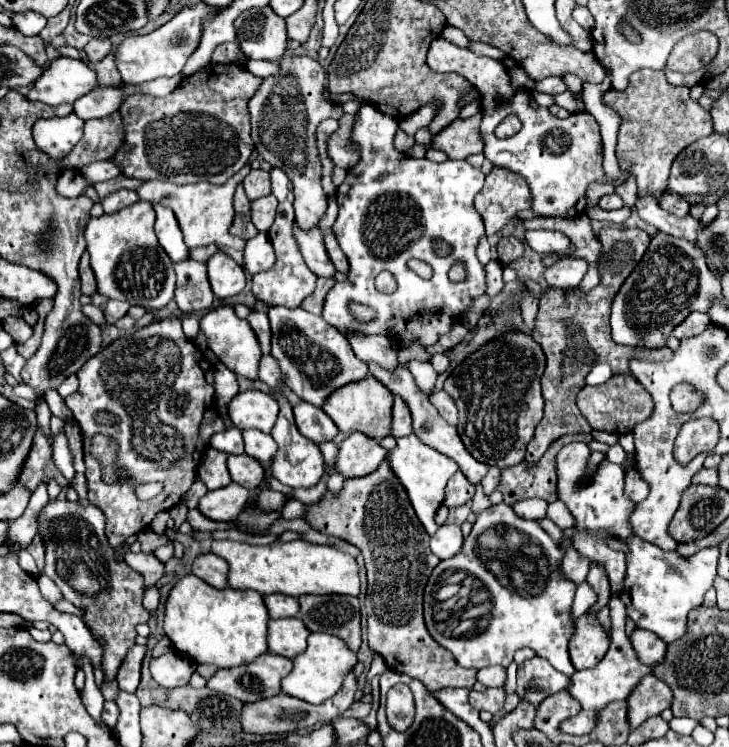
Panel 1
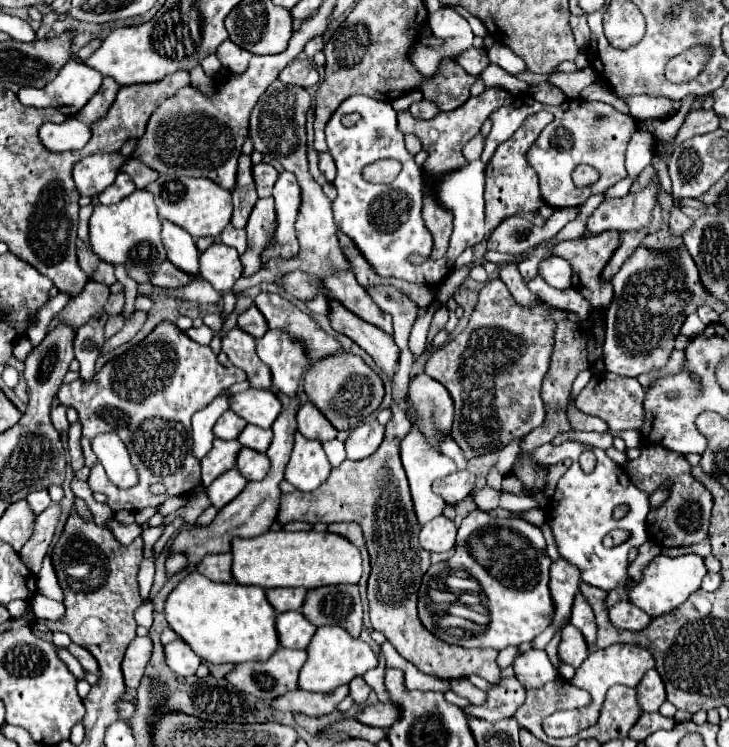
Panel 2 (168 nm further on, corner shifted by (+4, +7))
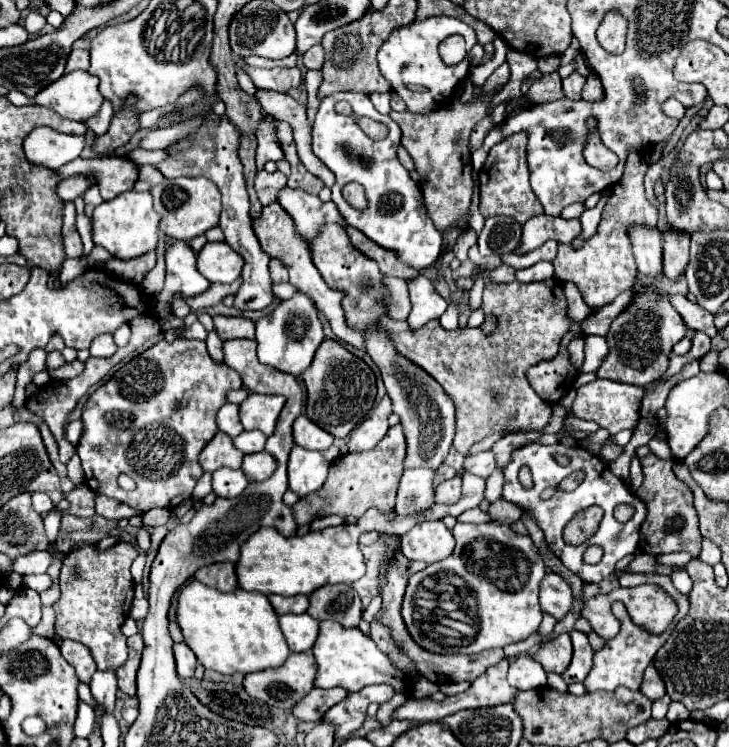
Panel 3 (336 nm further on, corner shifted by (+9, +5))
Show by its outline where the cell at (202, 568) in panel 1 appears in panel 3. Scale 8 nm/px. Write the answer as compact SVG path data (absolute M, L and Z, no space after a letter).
M215 562L215 564L203 566L195 572L195 578L221 592L233 592L237 588L237 576L235 576L233 562Z

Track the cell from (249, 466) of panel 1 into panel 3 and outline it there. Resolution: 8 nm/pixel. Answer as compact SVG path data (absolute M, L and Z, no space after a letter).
M265 450L257 452L257 454L245 454L243 466L241 466L241 470L249 482L263 482L265 478L269 478L273 474L275 468L277 468L275 458Z

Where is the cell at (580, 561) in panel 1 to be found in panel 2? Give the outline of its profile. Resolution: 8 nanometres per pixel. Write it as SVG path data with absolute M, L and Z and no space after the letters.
M558 560L550 566L550 594L554 596L554 624L550 624L550 628L546 628L546 632L542 632L532 642L534 648L546 648L546 644L570 618L578 584L580 584L580 572L578 568L572 568L570 562Z

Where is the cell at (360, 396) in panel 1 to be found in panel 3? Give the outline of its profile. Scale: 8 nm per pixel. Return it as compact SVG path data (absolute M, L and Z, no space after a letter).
M323 340L317 348L317 354L301 376L307 388L307 416L325 432L333 434L335 438L347 438L349 432L365 420L369 414L375 396L375 374L373 370L357 356L353 356L341 342L337 340Z

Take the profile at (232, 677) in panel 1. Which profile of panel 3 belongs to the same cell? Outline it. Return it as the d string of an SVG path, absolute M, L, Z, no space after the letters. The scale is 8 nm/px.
M289 654L289 658L285 660L285 664L277 666L277 668L267 668L267 670L259 670L259 672L249 672L245 674L243 680L243 688L257 700L269 704L269 706L277 706L283 710L289 710L295 702L299 702L311 688L313 688L313 678L317 672L317 664L313 654Z

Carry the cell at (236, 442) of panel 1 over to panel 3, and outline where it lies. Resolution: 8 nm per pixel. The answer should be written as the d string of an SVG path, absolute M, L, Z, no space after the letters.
M225 404L217 412L217 428L231 438L239 436L243 432L243 426L239 422L239 406L237 404Z

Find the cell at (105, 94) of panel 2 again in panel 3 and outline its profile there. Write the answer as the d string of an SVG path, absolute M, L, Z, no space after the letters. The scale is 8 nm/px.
M105 100L103 106L101 106L101 110L99 110L99 114L93 116L93 118L89 118L89 120L85 120L85 126L89 130L93 130L95 134L105 134L107 128L109 128L111 118L113 118L113 106L111 106L109 100Z

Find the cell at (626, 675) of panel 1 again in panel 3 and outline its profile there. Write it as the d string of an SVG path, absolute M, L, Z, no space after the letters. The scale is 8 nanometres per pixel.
M626 573L619 578L619 584L621 587L629 587L635 584L637 580L646 580L647 584L656 584L664 588L665 592L675 600L679 612L677 612L676 618L662 634L649 634L645 630L641 630L641 626L637 626L629 618L629 612L627 612L625 604L615 602L613 604L613 614L617 616L617 620L621 620L621 632L613 640L607 640L605 646L599 652L595 652L595 656L593 656L593 668L591 668L591 672L587 674L587 678L583 682L585 688L587 688L587 692L593 692L593 690L615 690L617 686L627 686L629 690L639 690L645 668L653 662L655 652L661 648L661 644L665 644L667 636L670 636L677 622L685 617L687 610L689 610L687 596L677 594L677 590L673 588L668 575Z

